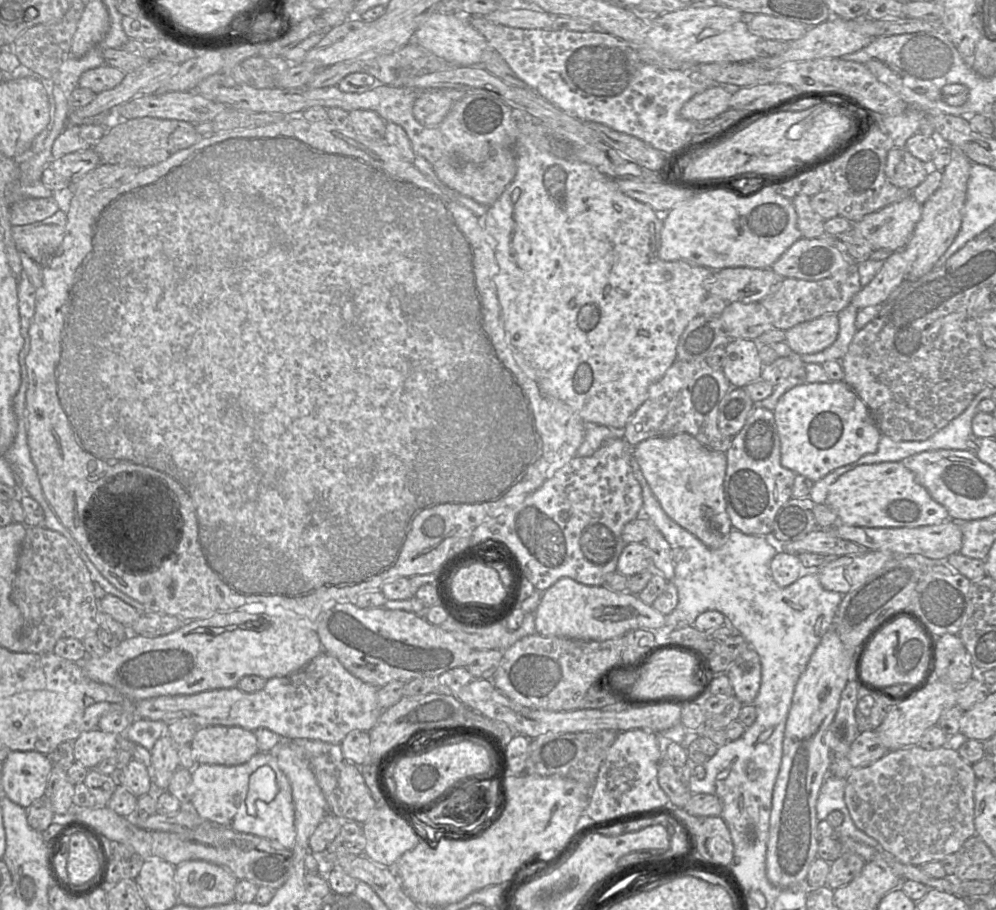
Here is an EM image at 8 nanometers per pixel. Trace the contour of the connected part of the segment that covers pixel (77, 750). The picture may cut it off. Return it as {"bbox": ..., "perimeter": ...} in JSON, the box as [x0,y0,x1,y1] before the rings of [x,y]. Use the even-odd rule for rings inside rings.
{"bbox":[73,728,118,769],"perimeter":[[[99,728],[83,732],[73,741],[75,761],[88,769],[96,768],[102,760],[118,749],[118,736]]]}

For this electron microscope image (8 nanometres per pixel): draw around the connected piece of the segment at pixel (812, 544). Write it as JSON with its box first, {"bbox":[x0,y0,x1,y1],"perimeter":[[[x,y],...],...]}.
{"bbox":[782,528,868,557],"perimeter":[[[817,528],[801,539],[782,543],[782,551],[791,554],[809,552],[840,557],[863,554],[868,549],[837,537],[832,533],[832,529]]]}

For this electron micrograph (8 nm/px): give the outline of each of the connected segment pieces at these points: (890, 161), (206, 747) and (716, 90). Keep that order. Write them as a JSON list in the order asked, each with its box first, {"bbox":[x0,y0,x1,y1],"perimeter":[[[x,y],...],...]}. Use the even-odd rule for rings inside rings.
[{"bbox":[885,147,936,191],"perimeter":[[[894,147],[888,152],[885,175],[896,187],[912,191],[926,179],[930,171],[936,171],[931,162],[922,162],[905,148]]]},{"bbox":[190,726,260,766],"perimeter":[[[235,726],[200,727],[190,745],[198,764],[235,766],[260,752],[254,732]]]},{"bbox":[681,85,732,121],"perimeter":[[[723,85],[709,86],[689,99],[681,108],[683,118],[691,121],[706,121],[730,108],[732,89]]]}]

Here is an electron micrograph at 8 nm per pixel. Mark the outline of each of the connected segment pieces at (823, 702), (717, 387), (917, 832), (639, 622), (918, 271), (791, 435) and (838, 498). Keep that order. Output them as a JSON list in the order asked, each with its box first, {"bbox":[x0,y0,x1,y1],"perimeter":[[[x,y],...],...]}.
[{"bbox":[766,628,852,887],"perimeter":[[[830,628],[813,651],[794,689],[782,746],[780,770],[772,793],[769,839],[766,852],[766,876],[776,887],[804,884],[812,862],[818,857],[816,803],[821,786],[830,773],[832,752],[824,742],[826,731],[834,720],[843,689],[851,679],[852,654],[846,650],[837,632]]]},{"bbox":[624,346,732,453],"perimeter":[[[719,346],[702,361],[676,360],[662,378],[649,388],[646,400],[624,427],[624,440],[635,447],[651,437],[686,433],[704,446],[725,453],[732,442],[732,438],[723,434],[718,427],[720,403],[732,388],[722,371],[725,357],[725,346]]]},{"bbox":[844,745,977,867],"perimeter":[[[916,745],[890,750],[885,756],[869,766],[853,768],[846,778],[844,800],[851,818],[858,829],[875,839],[886,853],[891,854],[900,862],[920,867],[932,861],[941,862],[946,856],[957,853],[968,838],[976,835],[974,826],[974,791],[976,781],[977,777],[972,769],[972,765],[963,760],[957,751],[944,747],[926,750]]]},{"bbox":[535,577,665,641],"perimeter":[[[563,577],[542,593],[535,611],[536,634],[582,641],[606,641],[637,629],[658,630],[665,625],[665,615],[643,603],[627,591],[615,592],[603,586],[587,586]]]},{"bbox":[903,146,972,280],"perimeter":[[[950,146],[950,150],[951,159],[949,164],[942,170],[940,186],[922,204],[921,218],[903,248],[903,257],[908,262],[906,280],[916,280],[930,272],[952,244],[960,230],[972,162],[960,149]]]},{"bbox":[773,381,882,482],"perimeter":[[[844,381],[797,385],[779,398],[773,413],[780,440],[781,465],[813,482],[864,455],[875,453],[882,435],[865,403]]]},{"bbox":[826,462,950,528],"perimeter":[[[902,462],[859,465],[830,485],[826,504],[836,513],[839,524],[864,528],[916,528],[938,525],[950,519],[944,506],[936,502]]]}]

